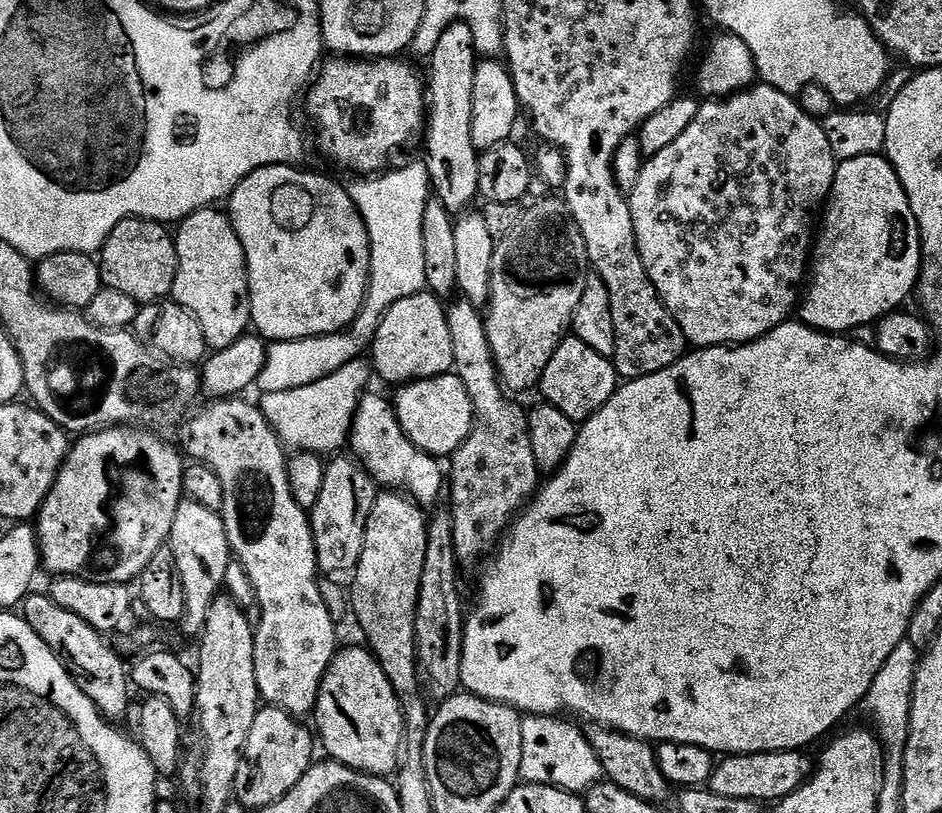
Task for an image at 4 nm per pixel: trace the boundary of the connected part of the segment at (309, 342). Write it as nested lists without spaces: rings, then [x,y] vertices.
[[[420,162],[420,164],[408,164],[405,168],[393,167],[391,170],[385,171],[383,174],[373,175],[371,178],[356,178],[353,184],[347,185],[350,198],[354,202],[354,206],[360,211],[362,222],[368,231],[368,241],[370,241],[370,266],[368,267],[368,292],[364,295],[364,304],[360,308],[359,314],[354,318],[354,322],[349,328],[344,328],[341,332],[334,334],[326,334],[325,336],[311,336],[310,338],[302,338],[301,340],[278,340],[268,344],[268,353],[264,359],[262,366],[262,374],[258,374],[255,382],[255,387],[263,394],[279,394],[283,391],[296,390],[298,387],[308,386],[311,383],[319,382],[324,378],[328,378],[330,374],[334,374],[336,370],[340,370],[347,363],[354,362],[361,359],[371,349],[374,338],[378,334],[378,326],[382,322],[382,318],[386,314],[386,310],[390,310],[390,306],[394,306],[394,302],[402,302],[402,298],[410,298],[414,294],[425,291],[426,288],[426,265],[423,264],[422,251],[422,214],[426,212],[426,206],[430,199],[430,181],[428,178],[427,163]]]

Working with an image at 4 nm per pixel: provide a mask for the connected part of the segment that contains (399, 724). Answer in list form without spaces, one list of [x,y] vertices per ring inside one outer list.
[[[341,647],[337,651],[316,695],[315,720],[319,743],[324,743],[327,755],[339,764],[385,778],[399,769],[404,747],[404,706],[367,647]]]

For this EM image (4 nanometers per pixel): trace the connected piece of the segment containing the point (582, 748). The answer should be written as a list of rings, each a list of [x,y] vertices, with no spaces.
[[[529,716],[522,719],[522,766],[520,778],[526,784],[554,786],[567,792],[583,794],[605,779],[602,762],[594,754],[585,729],[575,728],[573,721],[555,716]]]

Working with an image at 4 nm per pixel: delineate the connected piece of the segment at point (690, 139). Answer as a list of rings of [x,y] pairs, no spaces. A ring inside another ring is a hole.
[[[763,82],[745,88],[735,96],[701,103],[698,118],[694,118],[694,122],[686,126],[685,132],[671,146],[666,146],[662,154],[645,159],[638,186],[634,186],[628,196],[628,205],[634,218],[638,254],[642,254],[642,266],[646,266],[646,274],[650,274],[650,282],[654,282],[654,290],[658,290],[660,301],[678,322],[689,345],[701,349],[748,344],[785,323],[791,317],[788,315],[797,311],[798,301],[806,284],[806,273],[810,268],[810,253],[814,248],[818,221],[821,219],[822,209],[828,203],[828,195],[832,193],[837,163],[823,123],[806,114],[806,110],[802,110],[802,106],[793,97]]]

